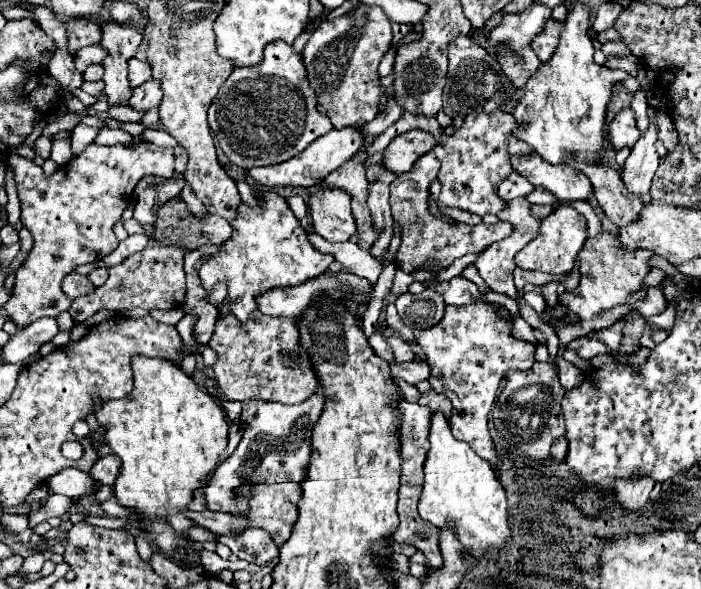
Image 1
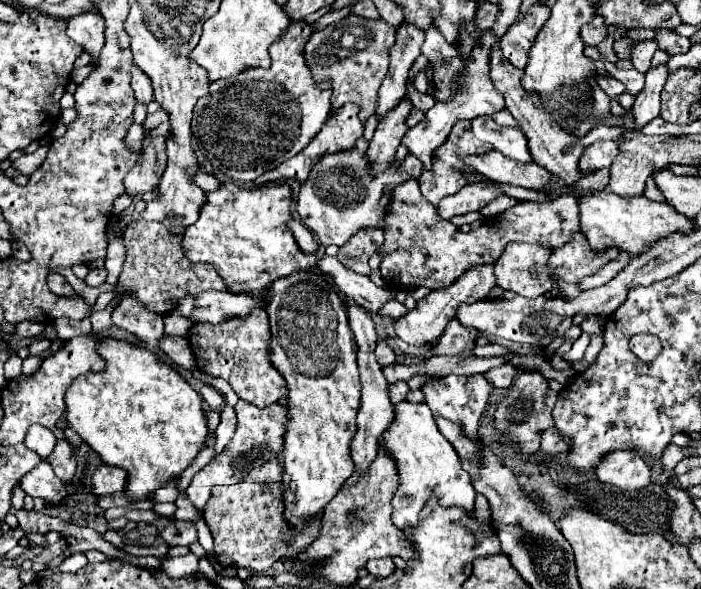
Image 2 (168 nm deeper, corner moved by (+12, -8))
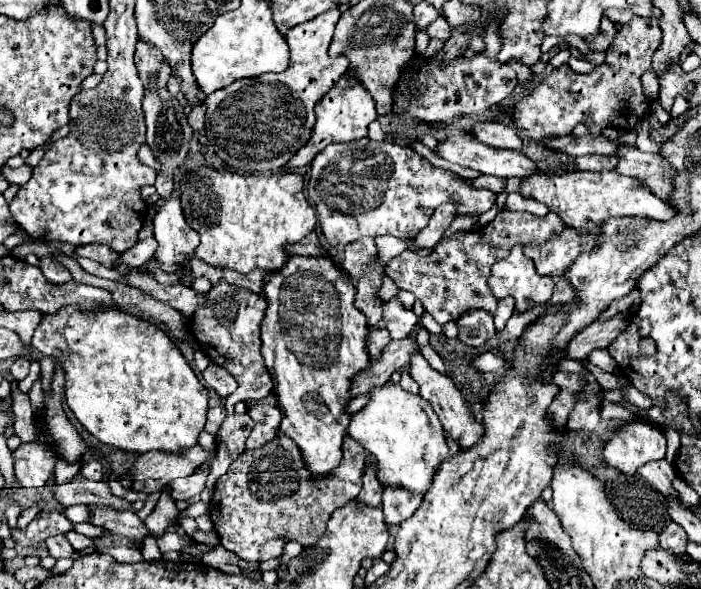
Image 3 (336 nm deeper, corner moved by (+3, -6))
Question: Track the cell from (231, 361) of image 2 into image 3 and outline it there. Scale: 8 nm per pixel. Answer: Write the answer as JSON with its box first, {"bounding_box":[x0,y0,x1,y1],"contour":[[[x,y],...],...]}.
{"bounding_box":[189,278,273,414],"contour":[[[223,278],[211,286],[211,290],[205,294],[205,300],[207,300],[207,304],[203,308],[195,310],[195,314],[189,322],[189,330],[195,336],[195,340],[199,342],[201,350],[215,364],[227,368],[239,382],[237,392],[231,394],[225,403],[227,414],[234,414],[237,402],[261,400],[273,392],[273,380],[271,380],[269,370],[263,364],[261,338],[259,338],[259,324],[265,316],[267,304],[261,294],[253,294],[245,288],[235,288],[233,284],[225,282]]]}

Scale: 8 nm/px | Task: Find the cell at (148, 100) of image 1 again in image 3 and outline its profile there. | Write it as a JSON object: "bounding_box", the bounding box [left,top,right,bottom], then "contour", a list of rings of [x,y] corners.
{"bounding_box":[135,40,163,80],"contour":[[[143,40],[137,42],[137,50],[135,50],[135,64],[137,64],[137,70],[139,70],[139,76],[141,80],[149,80],[149,76],[153,72],[159,72],[161,70],[161,62],[163,62],[163,54],[153,46],[153,44],[147,44]]]}

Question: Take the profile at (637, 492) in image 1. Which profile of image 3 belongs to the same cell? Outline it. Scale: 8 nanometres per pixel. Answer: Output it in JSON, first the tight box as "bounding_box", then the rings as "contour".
{"bounding_box":[603,422,665,474],"contour":[[[629,422],[613,432],[603,456],[623,474],[635,474],[641,464],[665,458],[665,436],[645,422]]]}

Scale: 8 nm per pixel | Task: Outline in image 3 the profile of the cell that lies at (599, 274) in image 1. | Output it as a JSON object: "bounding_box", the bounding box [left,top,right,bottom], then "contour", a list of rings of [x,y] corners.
{"bounding_box":[533,226,595,278],"contour":[[[565,226],[557,236],[549,238],[545,244],[535,248],[533,262],[537,272],[543,276],[559,278],[565,268],[585,250],[593,248],[595,238],[591,234],[579,234],[575,228]]]}

